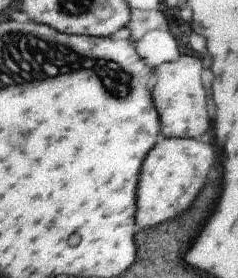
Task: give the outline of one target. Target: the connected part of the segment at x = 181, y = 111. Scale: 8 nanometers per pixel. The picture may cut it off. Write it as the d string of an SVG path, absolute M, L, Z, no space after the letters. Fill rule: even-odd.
M178 55L176 60L163 62L151 67L151 84L149 95L158 114L159 132L162 137L180 137L183 139L198 138L210 126L206 112L206 92L200 86L200 60L192 56Z

